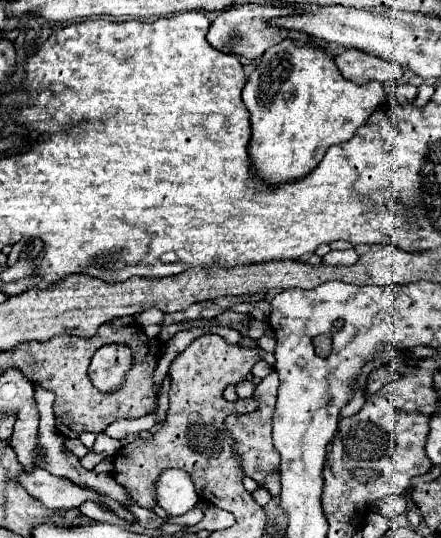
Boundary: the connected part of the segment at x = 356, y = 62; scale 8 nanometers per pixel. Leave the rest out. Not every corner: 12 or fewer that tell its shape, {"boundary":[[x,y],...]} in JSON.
{"boundary":[[360,50],[342,52],[336,64],[356,84],[402,76],[396,62]]}

